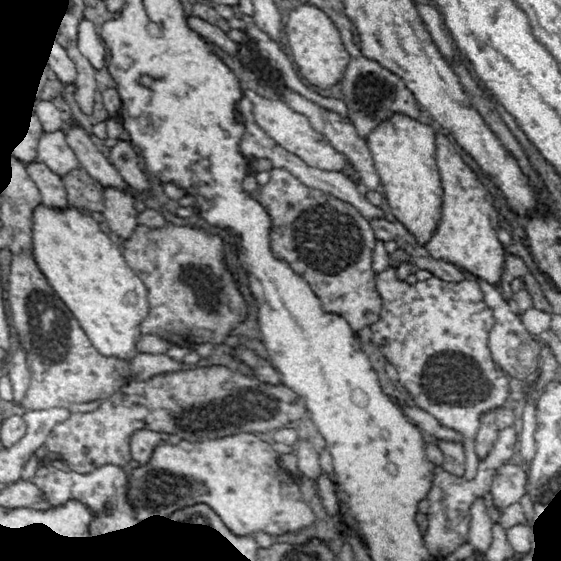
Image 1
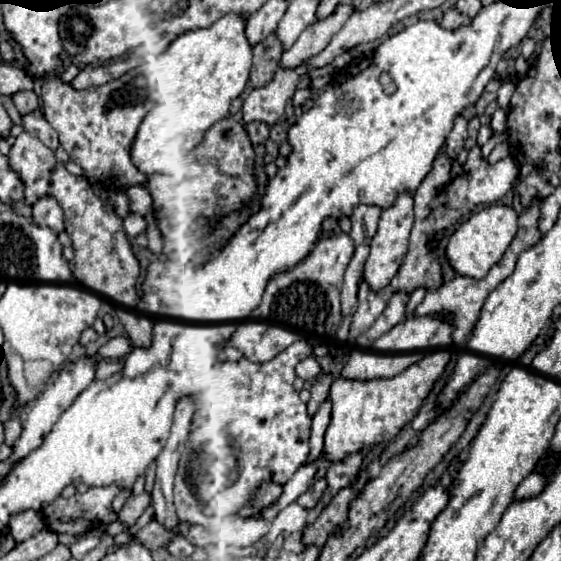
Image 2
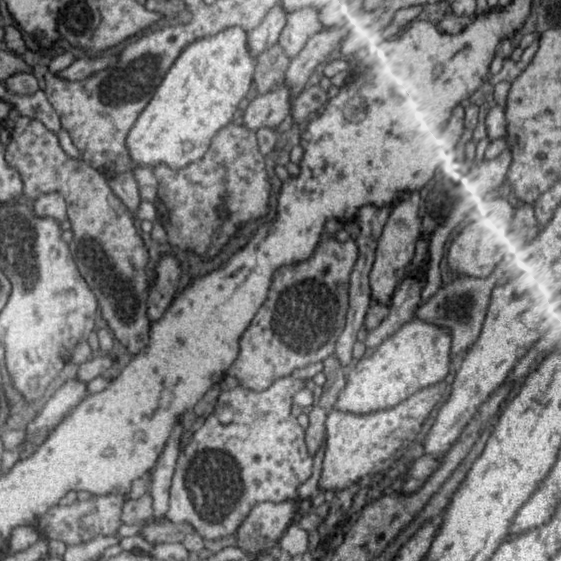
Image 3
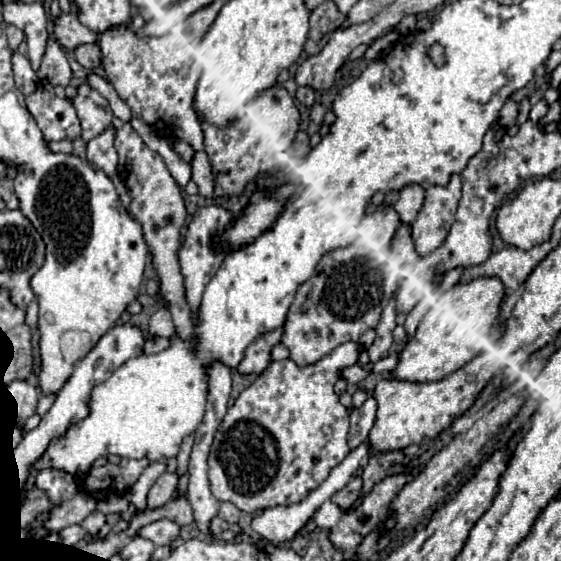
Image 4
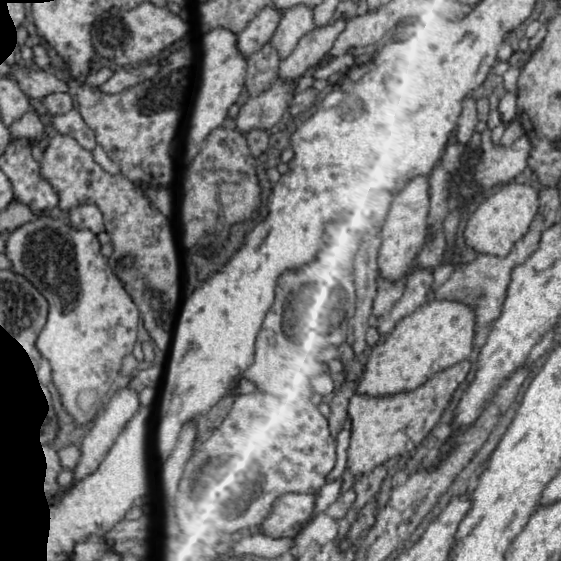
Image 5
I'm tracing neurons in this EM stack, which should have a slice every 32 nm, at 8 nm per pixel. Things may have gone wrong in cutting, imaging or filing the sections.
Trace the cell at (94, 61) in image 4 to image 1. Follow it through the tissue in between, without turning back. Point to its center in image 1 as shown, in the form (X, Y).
(11, 430)

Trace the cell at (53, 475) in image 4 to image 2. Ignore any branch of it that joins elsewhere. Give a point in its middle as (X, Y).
(26, 525)

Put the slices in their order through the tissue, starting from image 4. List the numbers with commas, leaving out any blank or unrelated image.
4, 2, 5, 3, 1

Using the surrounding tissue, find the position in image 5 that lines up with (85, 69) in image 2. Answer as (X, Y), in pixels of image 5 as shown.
(122, 71)

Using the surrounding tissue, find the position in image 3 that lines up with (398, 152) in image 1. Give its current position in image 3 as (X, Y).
(410, 354)

